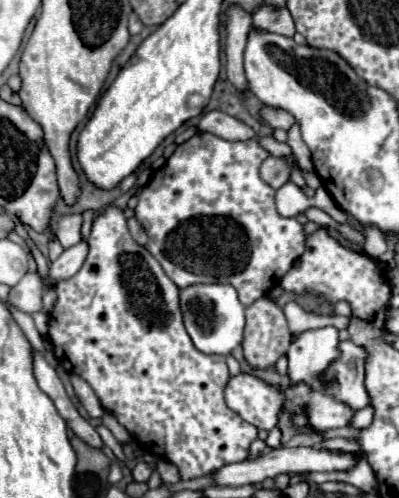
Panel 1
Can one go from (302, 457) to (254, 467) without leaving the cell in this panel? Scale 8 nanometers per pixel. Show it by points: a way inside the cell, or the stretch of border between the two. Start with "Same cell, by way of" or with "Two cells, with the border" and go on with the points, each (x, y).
Same cell, by way of (278, 463)

